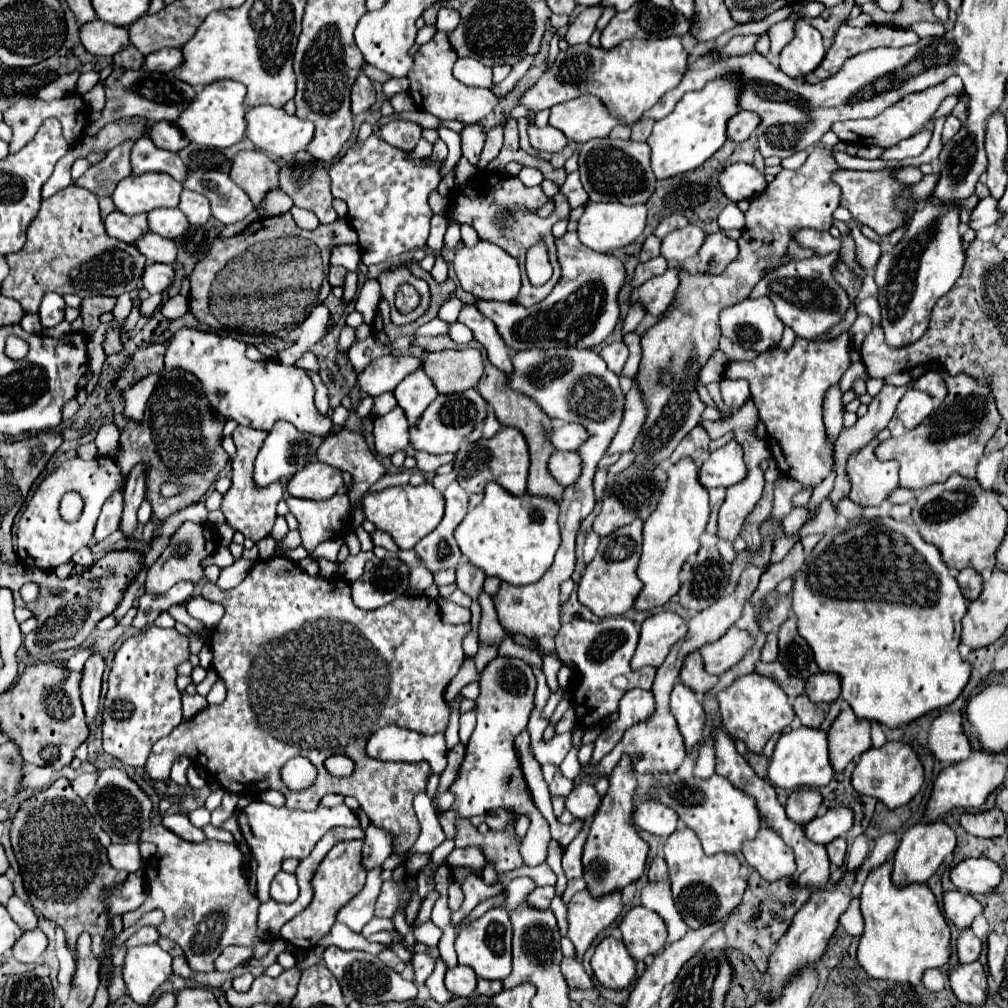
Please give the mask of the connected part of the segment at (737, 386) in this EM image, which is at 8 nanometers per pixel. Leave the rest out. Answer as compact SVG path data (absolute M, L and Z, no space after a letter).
M721 379L721 395L725 405L729 405L731 409L739 409L749 399L749 385L743 379L741 381Z

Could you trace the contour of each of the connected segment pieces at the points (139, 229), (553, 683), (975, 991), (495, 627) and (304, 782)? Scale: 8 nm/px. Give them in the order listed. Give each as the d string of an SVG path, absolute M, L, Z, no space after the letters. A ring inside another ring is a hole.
M113 211L107 215L107 219L103 221L105 229L111 237L133 243L135 239L139 239L143 233L147 233L147 215L137 215L137 217L127 217L119 211Z
M553 651L543 655L543 673L547 677L547 685L549 685L551 691L555 691L559 687L557 685L557 671L559 671L559 667L561 667L561 661L559 661L559 657Z
M979 961L959 965L955 971L951 971L949 983L961 1003L971 1007L983 1007L987 1003L987 975Z
M485 591L479 595L479 605L483 609L483 617L481 617L481 623L479 623L479 641L499 645L503 635L505 635L505 631L499 625L493 601L491 601L491 597Z
M297 756L289 760L281 769L281 778L288 789L301 791L310 787L317 776L315 766L304 757Z

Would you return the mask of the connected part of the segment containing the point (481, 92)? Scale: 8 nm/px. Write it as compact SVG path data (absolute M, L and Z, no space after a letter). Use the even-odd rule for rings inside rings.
M453 9L439 11L435 37L429 43L421 45L413 55L413 69L407 75L411 81L409 93L421 111L429 111L431 115L435 115L439 119L457 119L461 123L475 123L475 121L483 119L497 105L497 95L491 89L467 87L453 77L455 51L447 39L447 33L451 29L455 29L457 23L459 23L457 11L453 11Z

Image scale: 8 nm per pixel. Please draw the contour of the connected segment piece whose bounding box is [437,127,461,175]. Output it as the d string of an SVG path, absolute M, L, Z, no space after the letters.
M446 127L438 128L437 133L447 143L447 147L449 147L447 161L445 161L445 169L443 169L443 175L447 175L455 167L455 163L461 159L461 139L459 139L459 135L455 131Z

